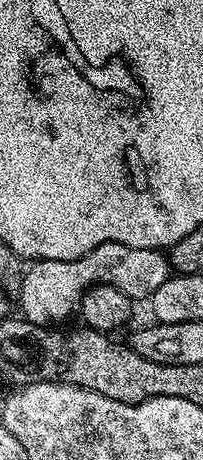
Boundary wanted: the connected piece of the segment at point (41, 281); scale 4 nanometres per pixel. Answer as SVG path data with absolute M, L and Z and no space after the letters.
M102 243L74 260L40 260L24 272L18 292L21 316L34 326L54 327L79 312L83 295L94 285L116 287L130 300L147 300L172 275L170 261L159 249L128 247L124 243Z

